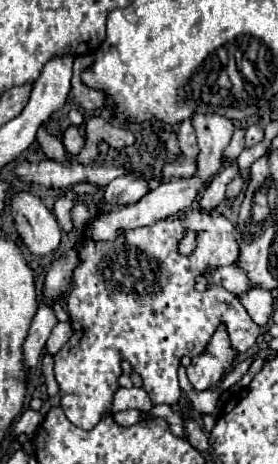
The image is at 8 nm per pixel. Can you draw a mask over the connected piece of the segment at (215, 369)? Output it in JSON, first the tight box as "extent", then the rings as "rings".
{"extent":[187,323,237,391],"rings":[[[221,323],[213,333],[211,341],[207,343],[205,353],[191,359],[191,365],[187,367],[189,381],[199,391],[211,389],[223,379],[227,371],[233,369],[235,359],[237,359],[237,351],[231,345],[225,325]]]}

